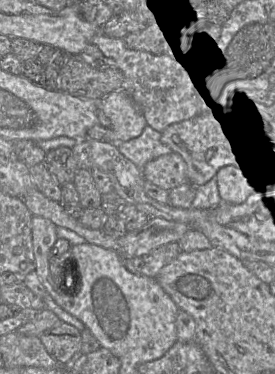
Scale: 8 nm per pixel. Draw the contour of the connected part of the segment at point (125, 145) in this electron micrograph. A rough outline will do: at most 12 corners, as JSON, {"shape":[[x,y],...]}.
{"shape":[[147,125],[139,137],[116,145],[143,170],[173,152],[162,133]]}

